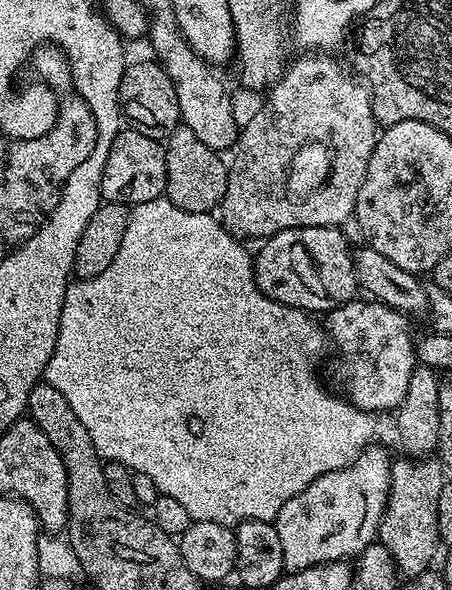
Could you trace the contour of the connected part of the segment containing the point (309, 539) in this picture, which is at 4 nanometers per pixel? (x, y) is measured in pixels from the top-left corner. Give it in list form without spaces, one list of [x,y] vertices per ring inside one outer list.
[[[378,446],[360,452],[347,468],[315,478],[295,498],[279,510],[275,521],[279,542],[283,542],[283,562],[289,572],[298,572],[316,564],[348,561],[360,557],[377,540],[377,527],[389,501],[391,456]]]

